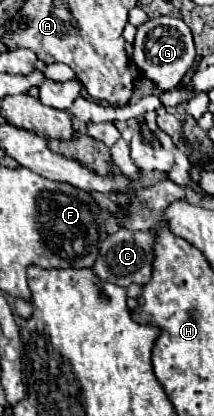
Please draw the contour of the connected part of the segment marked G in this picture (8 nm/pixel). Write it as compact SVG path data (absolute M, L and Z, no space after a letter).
M160 16L156 20L148 20L146 24L138 26L138 32L134 38L132 60L138 66L140 74L152 80L158 90L168 92L168 90L178 88L184 74L192 68L196 60L190 28L180 18L174 18L174 16Z

